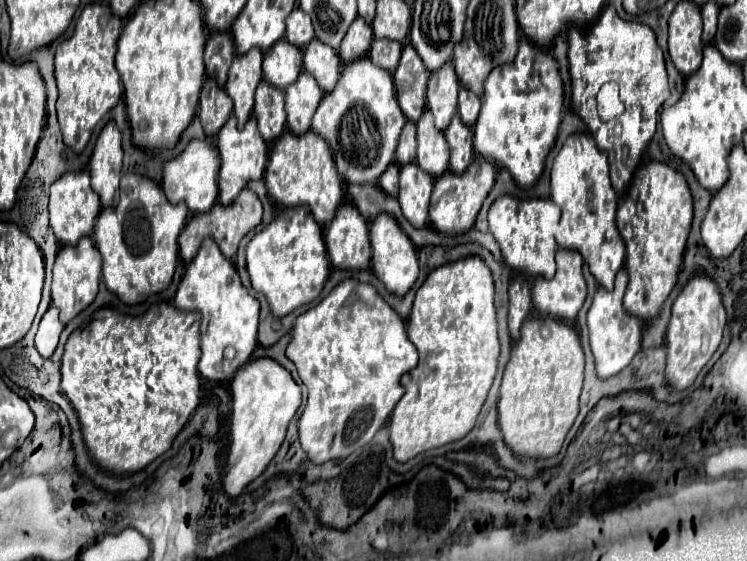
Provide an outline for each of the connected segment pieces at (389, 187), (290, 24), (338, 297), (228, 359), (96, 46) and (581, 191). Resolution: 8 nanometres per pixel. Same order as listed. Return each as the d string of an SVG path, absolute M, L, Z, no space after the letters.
M392 163L390 169L386 169L386 173L380 177L382 189L386 189L386 193L390 193L392 197L398 195L398 173L400 173L400 165Z
M294 9L290 17L286 19L286 41L290 41L296 47L306 47L314 39L314 27L306 13L300 9Z
M346 279L336 285L318 305L298 315L286 357L296 365L302 383L308 387L308 403L298 421L300 445L316 465L344 461L356 449L372 441L376 431L388 421L394 405L404 395L400 383L404 373L418 365L418 349L406 335L406 321L368 283Z
M206 239L198 255L188 263L174 297L174 305L182 311L200 311L202 315L202 357L198 363L202 377L216 383L232 379L234 373L248 363L258 345L260 303L246 291L234 263L220 253L212 239Z
M86 5L76 21L74 35L58 45L54 59L54 75L58 81L58 121L64 133L64 143L74 153L82 153L90 141L94 125L118 105L122 97L120 75L114 65L116 41L122 31L120 17L110 13L108 5Z
M576 133L568 137L552 165L552 201L562 209L562 219L556 227L556 243L562 249L578 251L588 263L590 273L600 287L612 289L616 273L624 267L624 241L616 229L618 197L610 185L608 153L596 147L590 135Z

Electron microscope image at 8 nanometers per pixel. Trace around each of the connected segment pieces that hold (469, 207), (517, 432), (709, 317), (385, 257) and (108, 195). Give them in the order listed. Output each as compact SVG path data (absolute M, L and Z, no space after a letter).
M476 157L462 175L456 175L452 171L444 173L434 183L430 199L430 225L444 235L466 233L474 225L476 215L494 185L494 179L496 179L496 165L492 161L486 161L484 157Z
M528 317L522 325L520 341L512 345L498 401L504 443L516 457L546 459L560 453L564 437L578 415L582 379L584 351L578 333L550 317Z
M696 275L686 283L682 293L674 301L672 317L666 333L666 351L668 351L666 381L676 391L684 391L686 387L690 387L698 377L698 373L702 371L702 367L716 353L722 341L724 325L726 325L726 311L722 305L718 285L706 275Z
M378 215L370 225L372 241L372 271L384 283L386 291L398 297L404 297L418 279L418 257L412 241L398 229L398 223L390 215Z
M110 121L98 135L94 153L90 157L92 189L100 195L102 207L118 205L118 183L122 171L122 139L114 121Z

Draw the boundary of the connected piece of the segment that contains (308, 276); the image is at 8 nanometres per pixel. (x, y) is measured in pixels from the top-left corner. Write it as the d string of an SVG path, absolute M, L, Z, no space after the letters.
M308 205L282 209L270 225L252 237L246 247L246 259L252 287L266 295L276 317L286 317L294 309L314 301L330 273L330 259L326 257L326 245L322 245L322 227Z

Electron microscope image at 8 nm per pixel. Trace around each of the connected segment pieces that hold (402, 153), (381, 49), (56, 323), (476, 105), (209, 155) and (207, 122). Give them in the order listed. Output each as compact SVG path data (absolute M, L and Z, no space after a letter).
M408 121L402 129L400 141L398 141L398 149L396 149L396 161L400 165L412 163L414 161L414 153L416 153L416 123Z
M374 39L372 49L370 49L370 59L374 61L374 65L394 73L394 69L398 67L398 61L400 61L400 53L402 53L402 45L398 41Z
M50 307L46 311L46 315L42 317L40 327L38 327L38 333L36 333L36 349L38 349L38 353L42 357L48 359L54 353L62 329L64 329L64 325L58 319L58 309L56 307Z
M460 89L460 97L458 97L458 115L462 119L464 125L472 127L478 119L480 113L480 97L476 97L474 93L470 93L468 89Z
M190 141L188 147L172 161L164 165L164 179L162 189L170 203L186 203L186 207L192 213L208 213L216 201L218 201L218 185L216 185L216 173L218 173L218 153L216 149L206 141Z
M212 77L204 81L202 93L200 93L200 105L198 105L198 117L202 121L204 133L208 137L216 137L222 125L226 123L226 117L232 113L232 99L224 91L224 87L218 87Z

